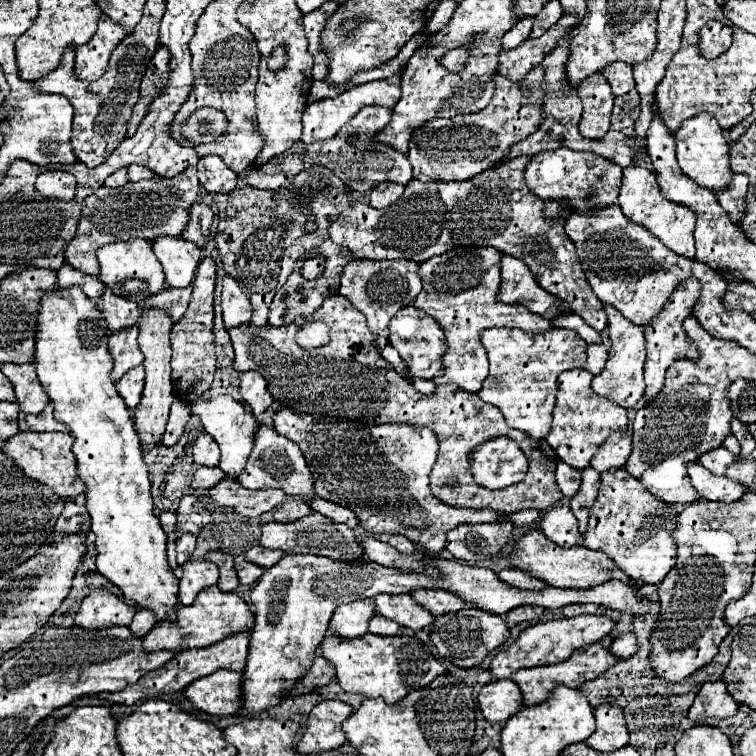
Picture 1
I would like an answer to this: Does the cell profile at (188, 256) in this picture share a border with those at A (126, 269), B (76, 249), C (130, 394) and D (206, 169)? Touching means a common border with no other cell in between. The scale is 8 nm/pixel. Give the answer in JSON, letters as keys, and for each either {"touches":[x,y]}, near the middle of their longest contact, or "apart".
{"A":{"touches":[159,262]},"B":{"touches":[165,235]},"C":"apart","D":"apart"}

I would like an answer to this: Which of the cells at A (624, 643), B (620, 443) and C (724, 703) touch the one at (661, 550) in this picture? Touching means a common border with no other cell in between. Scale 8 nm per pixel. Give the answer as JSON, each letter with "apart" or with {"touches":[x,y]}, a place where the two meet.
{"A":"apart","B":{"touches":[612,468]},"C":"apart"}

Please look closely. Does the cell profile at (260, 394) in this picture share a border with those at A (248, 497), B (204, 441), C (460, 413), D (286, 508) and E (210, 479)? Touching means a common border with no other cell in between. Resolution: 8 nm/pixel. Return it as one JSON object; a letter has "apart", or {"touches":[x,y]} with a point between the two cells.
{"A":"apart","B":"apart","C":{"touches":[265,381]},"D":"apart","E":"apart"}

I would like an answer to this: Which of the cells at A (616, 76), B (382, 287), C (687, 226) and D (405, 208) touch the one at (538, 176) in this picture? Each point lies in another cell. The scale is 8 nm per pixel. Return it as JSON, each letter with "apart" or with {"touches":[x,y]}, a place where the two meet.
{"A":"apart","B":"apart","C":{"touches":[620,185]},"D":{"touches":[527,184]}}

